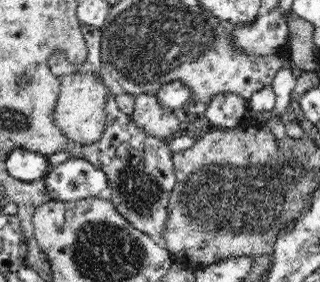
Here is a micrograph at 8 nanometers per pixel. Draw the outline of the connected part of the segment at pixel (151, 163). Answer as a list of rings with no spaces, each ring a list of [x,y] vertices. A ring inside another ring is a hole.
[[[115,93],[108,95],[108,101],[104,110],[106,110],[106,127],[102,137],[97,143],[82,147],[84,159],[90,162],[96,169],[102,170],[107,177],[108,189],[110,189],[109,201],[115,207],[118,213],[124,216],[136,229],[149,235],[159,241],[162,238],[162,231],[166,219],[168,219],[168,210],[166,205],[170,200],[174,183],[176,183],[176,174],[174,173],[173,153],[168,149],[169,139],[173,137],[156,137],[154,134],[144,132],[138,128],[129,116],[122,113],[118,107],[114,96]]]

